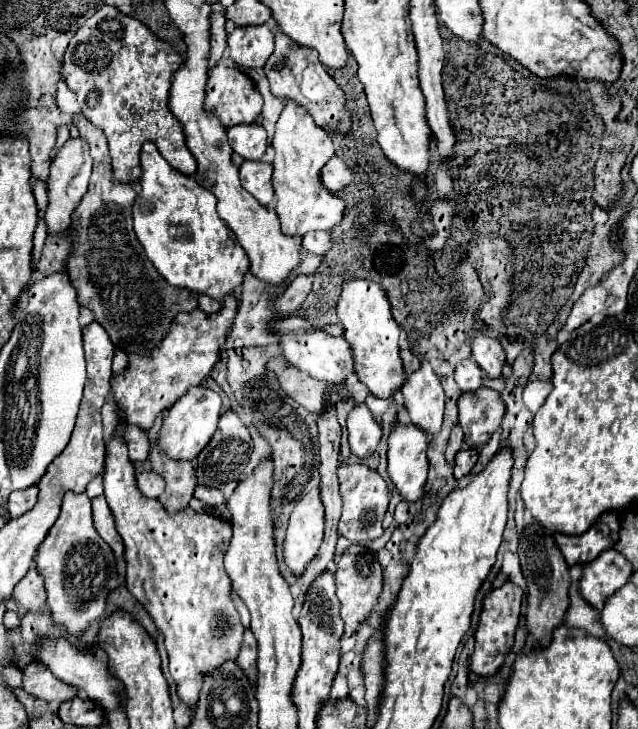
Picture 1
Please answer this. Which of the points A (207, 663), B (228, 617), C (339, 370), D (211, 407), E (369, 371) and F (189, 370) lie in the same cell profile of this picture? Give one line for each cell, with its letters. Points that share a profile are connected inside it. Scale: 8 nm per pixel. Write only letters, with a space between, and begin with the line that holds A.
A B
C
D
E
F

